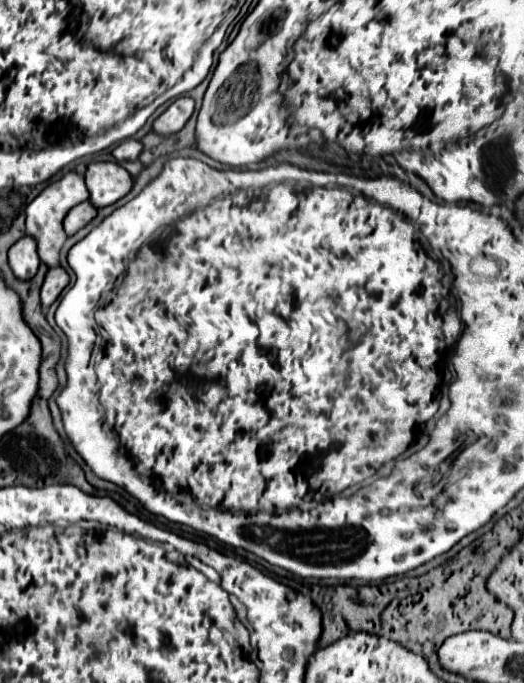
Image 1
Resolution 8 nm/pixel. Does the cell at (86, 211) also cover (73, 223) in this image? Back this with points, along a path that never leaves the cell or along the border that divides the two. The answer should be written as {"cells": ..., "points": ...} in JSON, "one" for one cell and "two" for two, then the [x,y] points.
{"cells":"one","points":[[78,215]]}

